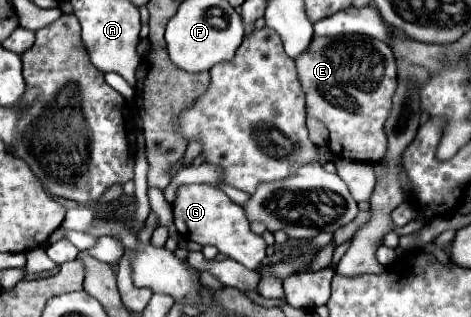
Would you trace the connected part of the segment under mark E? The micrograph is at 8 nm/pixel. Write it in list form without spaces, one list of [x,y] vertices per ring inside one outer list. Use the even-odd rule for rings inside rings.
[[[365,37],[345,39],[313,39],[309,51],[297,57],[297,71],[301,87],[307,95],[307,115],[323,121],[329,129],[329,149],[343,159],[377,163],[387,153],[385,121],[393,107],[393,93],[397,89],[397,63],[387,43]]]

